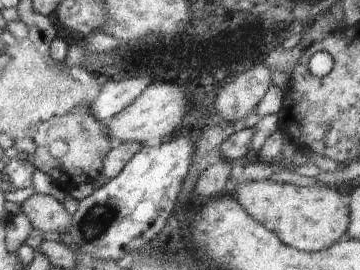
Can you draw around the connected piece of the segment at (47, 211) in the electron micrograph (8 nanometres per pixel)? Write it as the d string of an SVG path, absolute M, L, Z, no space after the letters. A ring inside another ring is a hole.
M36 192L23 204L23 214L31 222L37 233L48 238L62 240L68 233L72 216L64 208L64 204L53 196Z

